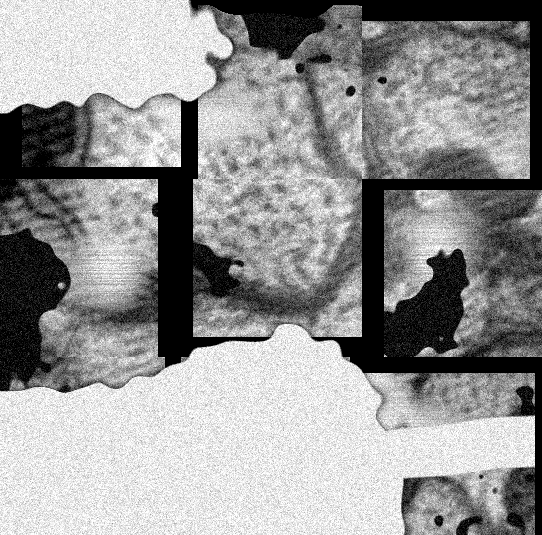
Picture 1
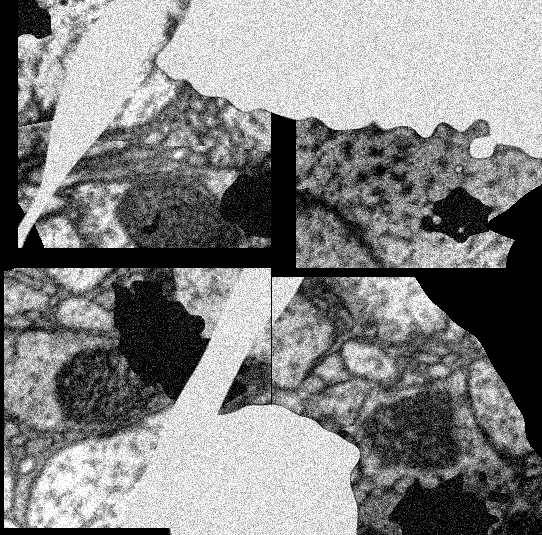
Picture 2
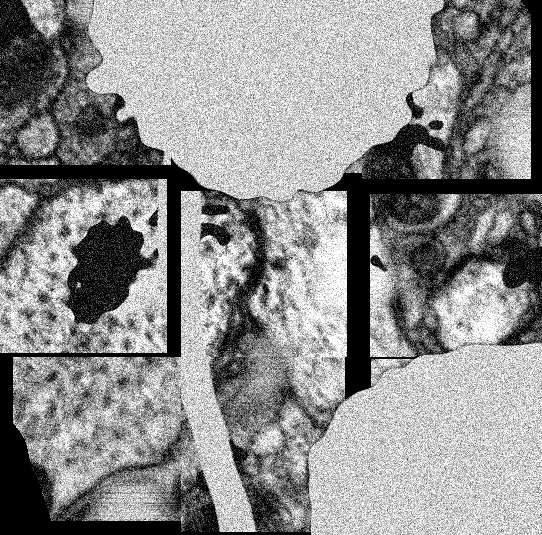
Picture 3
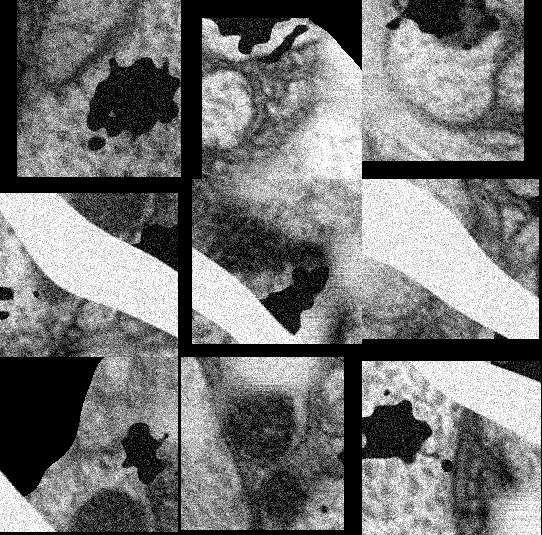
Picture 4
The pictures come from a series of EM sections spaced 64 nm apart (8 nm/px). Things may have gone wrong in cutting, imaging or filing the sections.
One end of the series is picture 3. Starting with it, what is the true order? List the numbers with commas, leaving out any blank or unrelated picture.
3, 4, 1, 2

